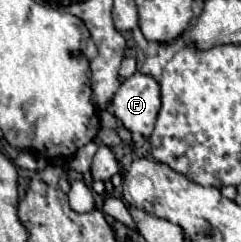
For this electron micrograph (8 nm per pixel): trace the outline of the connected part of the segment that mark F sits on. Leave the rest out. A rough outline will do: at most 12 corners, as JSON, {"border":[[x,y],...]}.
{"border":[[133,74],[111,108],[127,130],[149,138],[161,108],[159,84]]}

